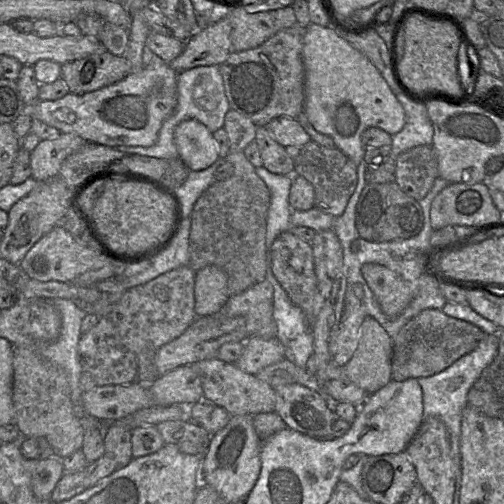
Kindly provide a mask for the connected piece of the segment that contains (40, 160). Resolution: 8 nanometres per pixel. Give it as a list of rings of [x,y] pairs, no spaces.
[[[61,133],[53,139],[43,139],[30,152],[32,178],[49,181],[59,174],[63,161],[79,150],[86,141],[73,133]]]

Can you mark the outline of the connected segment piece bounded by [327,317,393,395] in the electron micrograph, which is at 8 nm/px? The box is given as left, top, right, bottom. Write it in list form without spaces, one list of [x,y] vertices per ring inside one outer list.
[[[366,317],[359,331],[359,341],[351,359],[343,366],[329,367],[327,377],[330,380],[348,380],[362,388],[368,395],[375,393],[391,378],[392,339],[385,329],[372,317]]]

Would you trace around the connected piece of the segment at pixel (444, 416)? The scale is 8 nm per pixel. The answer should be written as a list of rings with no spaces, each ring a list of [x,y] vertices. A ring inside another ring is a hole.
[[[447,301],[441,311],[447,316],[469,322],[487,335],[481,340],[477,347],[456,360],[443,371],[432,376],[418,378],[417,381],[423,393],[423,415],[427,417],[437,417],[446,426],[450,440],[450,455],[453,462],[460,463],[460,435],[462,411],[468,405],[467,394],[474,382],[479,378],[481,372],[493,361],[498,349],[498,333],[500,328],[493,322],[476,313],[467,304],[458,304]]]

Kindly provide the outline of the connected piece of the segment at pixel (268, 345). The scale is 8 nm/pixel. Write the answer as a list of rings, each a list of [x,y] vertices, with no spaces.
[[[249,337],[244,342],[244,350],[234,363],[240,370],[256,375],[263,368],[286,358],[286,350],[275,338]]]

